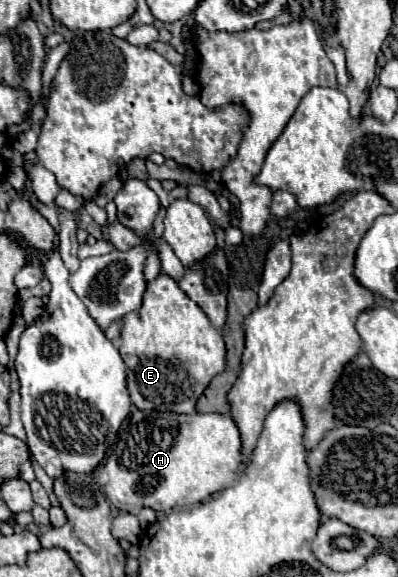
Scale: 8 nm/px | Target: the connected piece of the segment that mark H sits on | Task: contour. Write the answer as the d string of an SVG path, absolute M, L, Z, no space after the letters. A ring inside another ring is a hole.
M134 410L118 432L114 452L100 464L98 482L110 504L114 504L122 512L138 514L144 506L150 506L152 510L170 510L176 506L190 506L202 502L214 492L232 486L242 468L242 440L238 426L230 416L218 412L174 414L158 410Z

